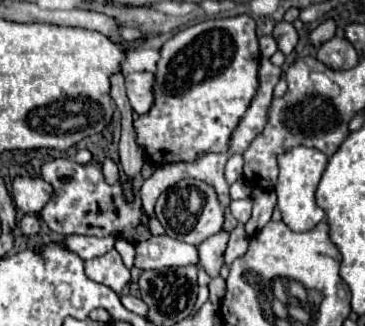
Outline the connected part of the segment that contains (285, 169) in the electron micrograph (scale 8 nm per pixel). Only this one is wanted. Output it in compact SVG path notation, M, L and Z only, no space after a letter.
M297 146L287 154L279 156L279 182L275 186L277 208L283 214L283 222L295 232L307 232L315 228L321 220L325 220L325 212L315 202L315 192L323 176L323 170L327 168L327 162L329 156L325 156L321 150L307 146Z

